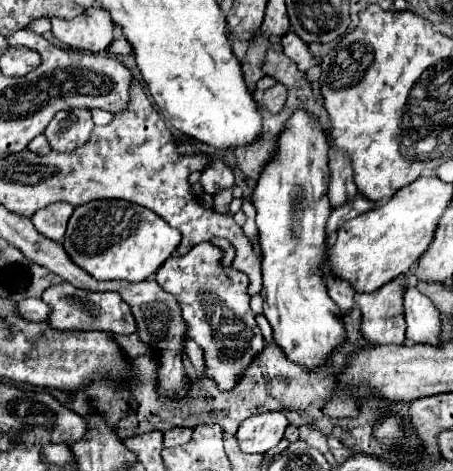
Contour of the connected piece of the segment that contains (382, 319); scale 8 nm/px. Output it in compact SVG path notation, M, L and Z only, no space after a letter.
M398 276L372 294L356 294L356 304L362 310L362 336L372 344L404 344L404 288L406 276Z

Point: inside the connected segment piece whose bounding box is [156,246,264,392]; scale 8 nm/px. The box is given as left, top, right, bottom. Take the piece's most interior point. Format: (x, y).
(214, 300)

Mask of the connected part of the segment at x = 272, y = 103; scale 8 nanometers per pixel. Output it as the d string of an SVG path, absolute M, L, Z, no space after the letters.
M276 84L276 86L272 86L272 88L268 88L266 92L264 92L264 106L272 112L272 114L278 114L282 108L284 108L284 104L286 104L286 88L284 88L284 84Z

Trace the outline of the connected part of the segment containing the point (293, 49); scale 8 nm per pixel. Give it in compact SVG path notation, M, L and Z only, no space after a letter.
M288 32L280 42L284 48L284 54L290 56L304 74L308 74L312 66L316 66L316 58L308 52L308 46L294 32Z

